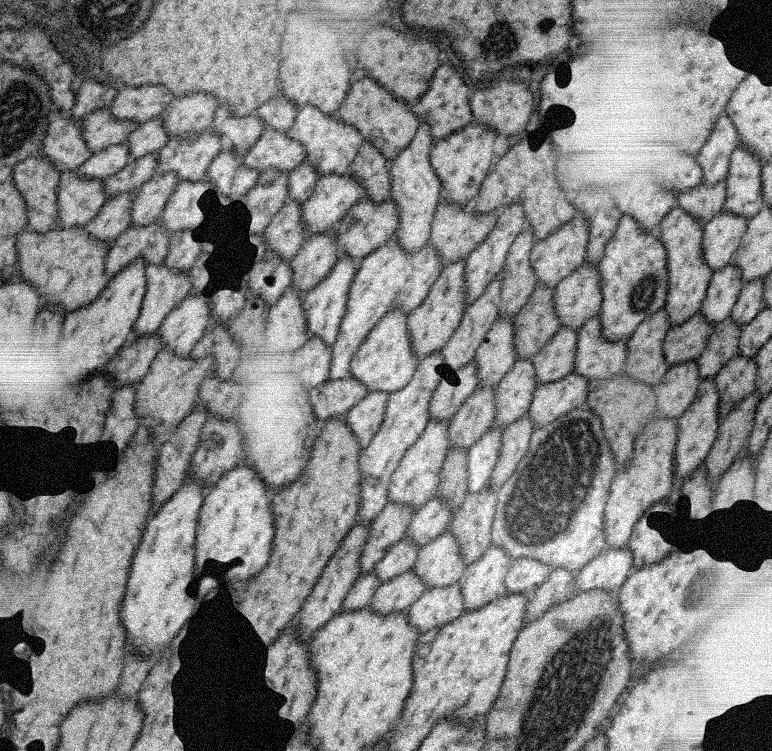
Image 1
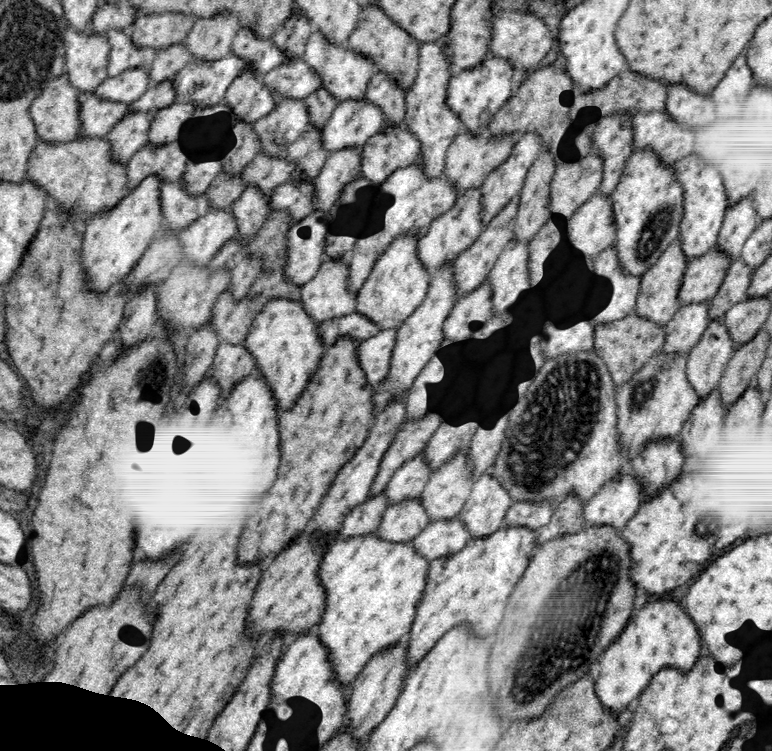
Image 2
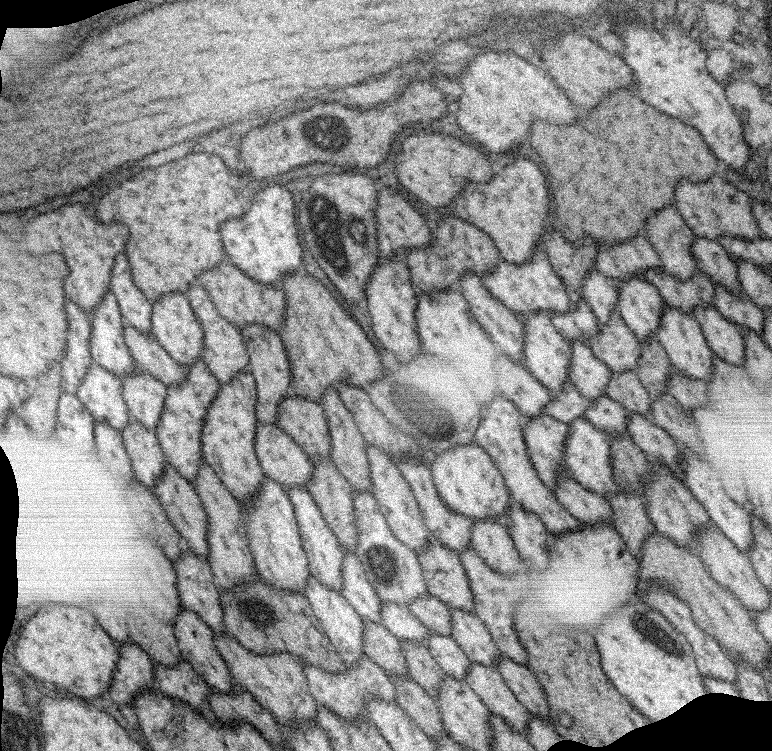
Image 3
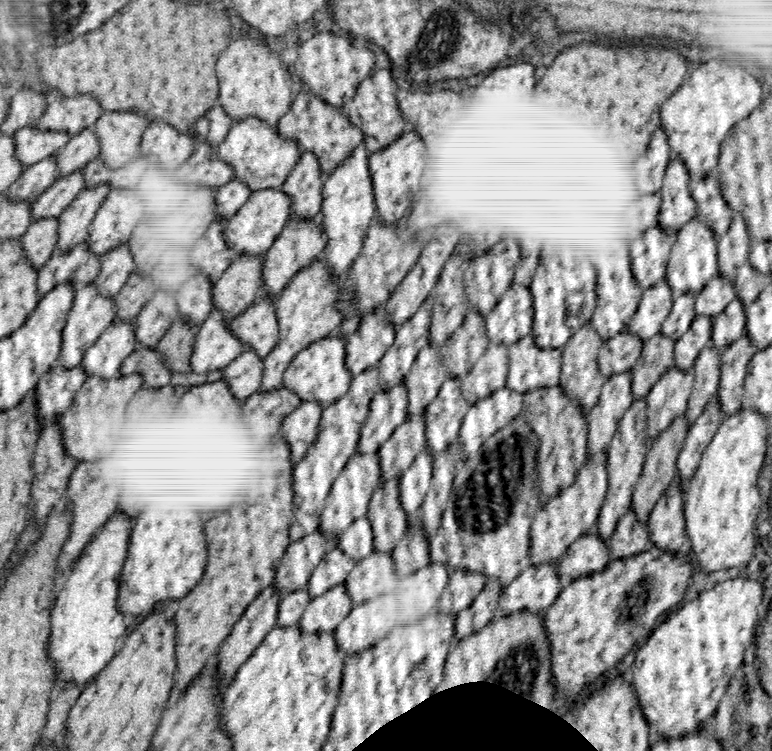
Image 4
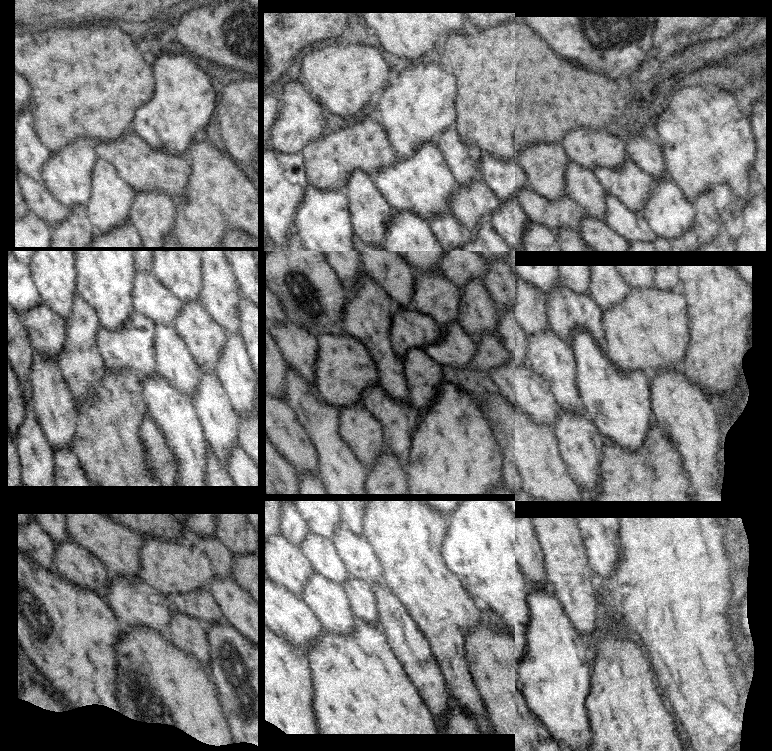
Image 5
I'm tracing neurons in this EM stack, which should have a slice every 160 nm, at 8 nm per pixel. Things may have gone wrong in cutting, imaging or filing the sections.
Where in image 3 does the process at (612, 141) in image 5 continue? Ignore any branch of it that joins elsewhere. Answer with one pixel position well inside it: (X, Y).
(712, 210)

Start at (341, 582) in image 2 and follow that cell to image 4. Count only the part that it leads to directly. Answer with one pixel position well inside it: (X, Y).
(278, 712)

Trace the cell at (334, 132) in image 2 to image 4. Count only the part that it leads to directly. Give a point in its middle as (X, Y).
(252, 231)

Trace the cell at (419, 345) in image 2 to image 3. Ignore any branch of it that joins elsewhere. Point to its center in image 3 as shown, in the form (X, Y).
(496, 597)

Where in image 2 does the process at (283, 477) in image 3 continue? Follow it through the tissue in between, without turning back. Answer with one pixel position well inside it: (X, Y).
(592, 232)

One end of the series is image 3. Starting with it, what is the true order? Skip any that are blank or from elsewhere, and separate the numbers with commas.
3, 5, 4, 1, 2

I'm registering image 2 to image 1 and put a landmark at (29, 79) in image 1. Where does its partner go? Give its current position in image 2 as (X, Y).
(37, 24)

